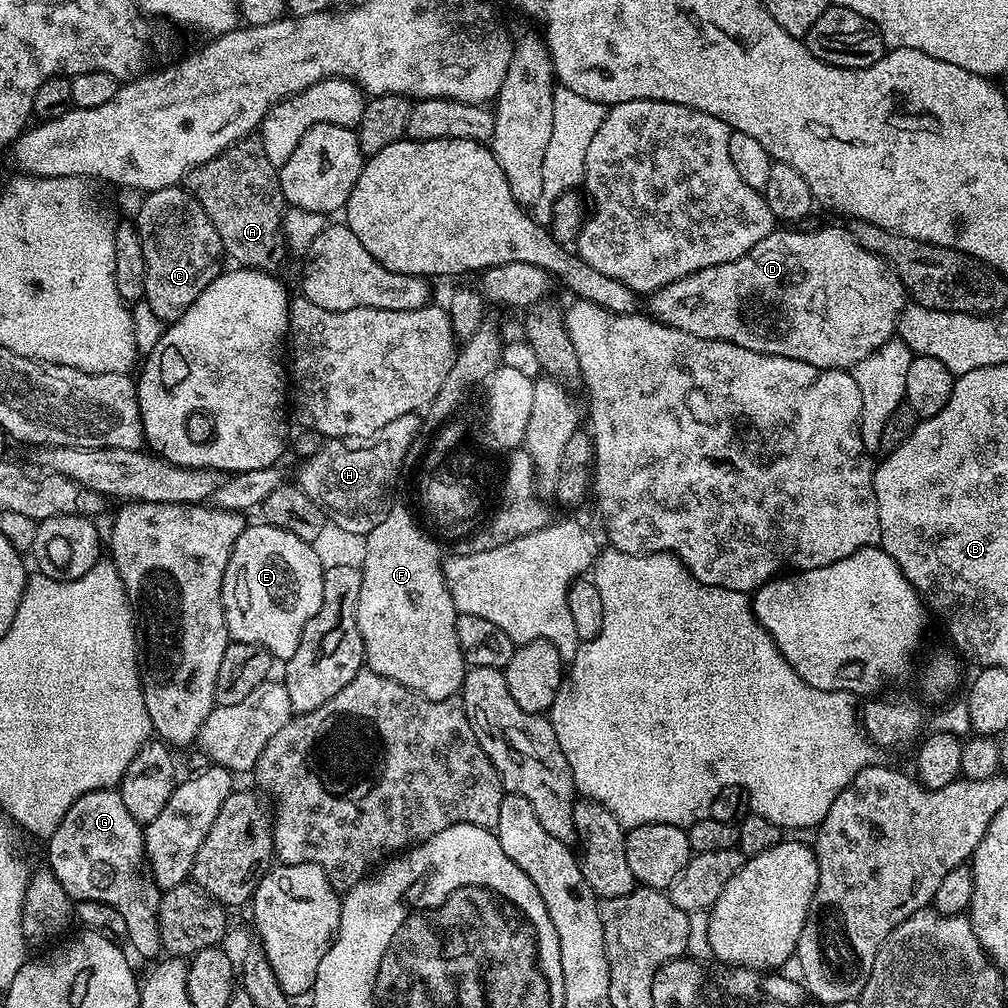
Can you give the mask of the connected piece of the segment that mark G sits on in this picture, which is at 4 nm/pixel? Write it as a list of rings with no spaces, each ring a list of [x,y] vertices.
[[[103,788],[82,794],[82,798],[66,810],[62,822],[58,822],[58,830],[47,837],[46,844],[47,867],[73,901],[89,900],[114,906],[114,910],[122,914],[122,922],[126,922],[126,940],[132,943],[131,951],[140,956],[161,955],[159,902],[162,890],[146,867],[143,827],[130,818],[130,810],[126,810],[119,791]]]

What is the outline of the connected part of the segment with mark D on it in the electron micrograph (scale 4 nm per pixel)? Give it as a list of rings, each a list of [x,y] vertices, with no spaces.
[[[816,228],[813,232],[792,232],[796,230],[774,230],[762,242],[758,242],[742,258],[734,262],[726,262],[718,266],[710,266],[682,278],[678,282],[670,282],[651,293],[646,300],[646,308],[652,319],[659,324],[670,326],[674,330],[682,330],[686,334],[694,334],[694,338],[706,338],[707,340],[721,340],[722,342],[734,342],[734,346],[746,346],[746,350],[758,350],[758,354],[770,354],[782,358],[794,358],[806,362],[810,366],[819,368],[843,368],[851,370],[856,367],[862,358],[869,356],[874,350],[878,350],[890,339],[897,335],[900,316],[906,307],[906,293],[904,284],[900,281],[900,275],[893,270],[892,265],[878,254],[870,254],[852,237],[851,231],[844,228]]]

